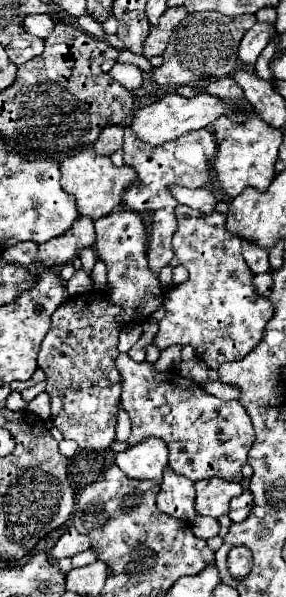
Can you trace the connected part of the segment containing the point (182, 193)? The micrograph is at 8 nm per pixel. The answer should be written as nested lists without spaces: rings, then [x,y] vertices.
[[[174,185],[174,191],[172,191],[174,199],[182,205],[188,205],[192,209],[202,209],[204,213],[212,213],[214,211],[214,205],[216,205],[216,199],[214,195],[208,191],[208,189],[186,189],[186,187],[180,187],[180,185]]]

